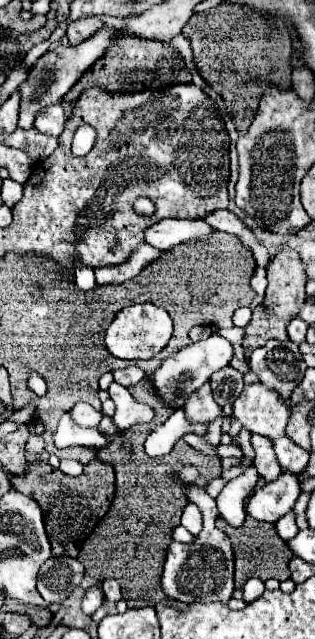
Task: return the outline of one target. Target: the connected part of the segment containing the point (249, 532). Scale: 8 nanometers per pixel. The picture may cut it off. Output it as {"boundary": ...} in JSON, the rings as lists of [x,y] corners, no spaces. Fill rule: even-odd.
{"boundary":[[[250,515],[246,517],[246,523],[242,525],[242,529],[230,527],[224,521],[216,521],[216,527],[222,529],[224,533],[230,535],[232,547],[234,547],[234,563],[236,563],[236,587],[242,589],[244,583],[252,577],[258,577],[262,581],[266,579],[278,579],[278,581],[286,581],[288,579],[288,561],[292,559],[292,551],[288,547],[288,543],[284,539],[278,537],[276,527],[272,523],[262,523],[262,521],[254,521]]]}

